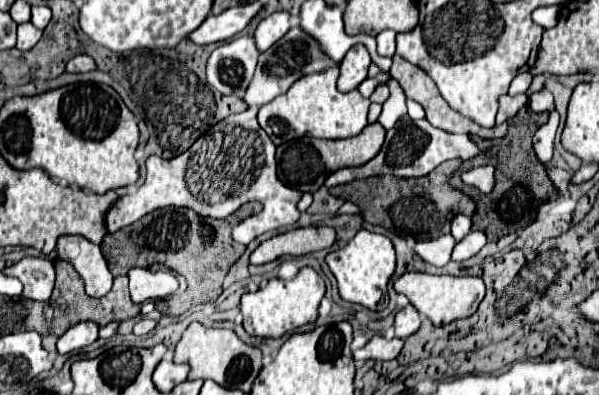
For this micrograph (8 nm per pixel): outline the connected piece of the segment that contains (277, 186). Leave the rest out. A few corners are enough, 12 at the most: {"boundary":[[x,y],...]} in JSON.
{"boundary":[[258,107],[228,115],[106,213],[108,233],[160,207],[224,219],[236,243],[294,225]]}

